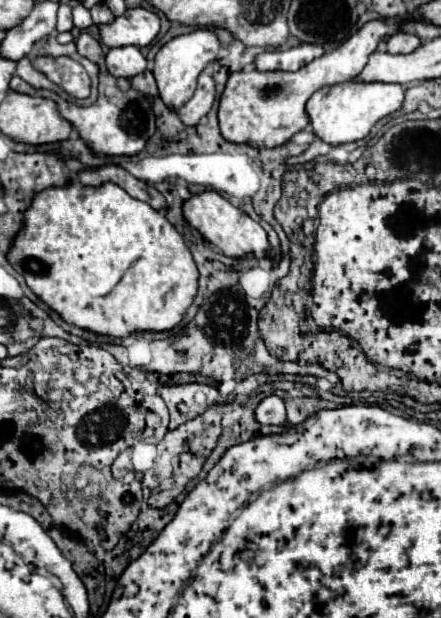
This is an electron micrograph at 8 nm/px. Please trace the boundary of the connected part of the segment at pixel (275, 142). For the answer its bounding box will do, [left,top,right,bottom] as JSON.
[218,21,398,149]

